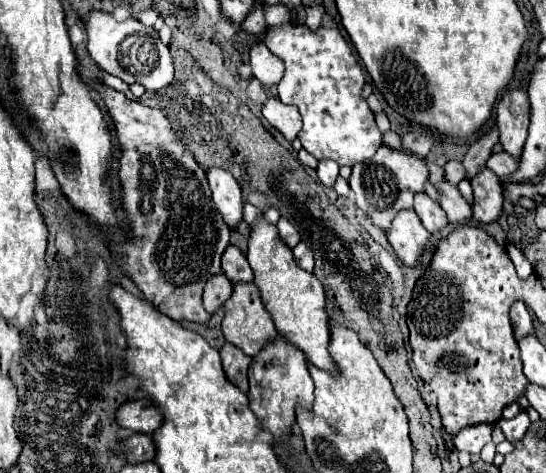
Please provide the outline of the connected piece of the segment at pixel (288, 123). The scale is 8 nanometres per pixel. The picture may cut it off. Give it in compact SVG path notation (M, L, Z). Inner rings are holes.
M272 97L264 103L262 107L262 115L264 119L274 127L278 129L286 141L294 141L296 135L300 133L302 129L302 117L298 113L298 107L296 105L284 105L278 97Z

